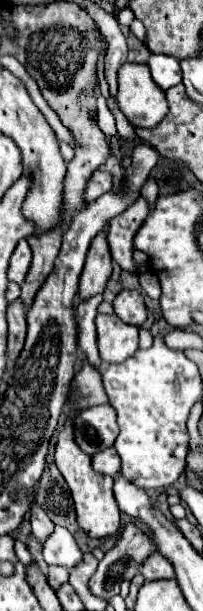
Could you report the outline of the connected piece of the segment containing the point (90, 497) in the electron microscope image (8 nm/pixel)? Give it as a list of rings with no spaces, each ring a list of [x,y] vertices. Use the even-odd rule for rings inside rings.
[[[73,412],[71,416],[67,416],[67,422],[63,426],[63,430],[59,432],[57,438],[57,446],[55,446],[55,464],[61,470],[73,502],[75,502],[75,512],[77,512],[77,522],[81,526],[81,530],[85,530],[91,538],[105,538],[111,534],[119,532],[121,526],[121,512],[119,512],[119,504],[115,504],[115,496],[111,492],[113,488],[113,478],[111,476],[103,476],[99,472],[95,472],[91,468],[91,456],[85,454],[79,444],[75,444],[75,416],[77,412]]]

